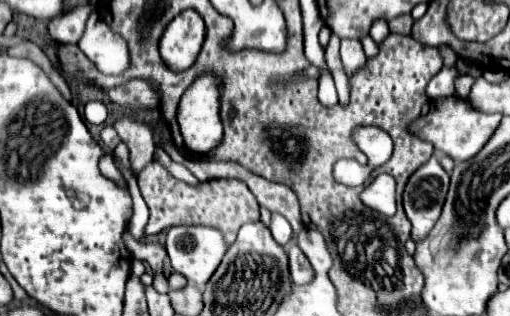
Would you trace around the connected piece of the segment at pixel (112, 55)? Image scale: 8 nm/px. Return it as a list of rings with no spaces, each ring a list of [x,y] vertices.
[[[88,20],[78,48],[98,70],[108,76],[124,74],[122,68],[130,64],[126,40],[120,34],[114,34],[104,20]]]

